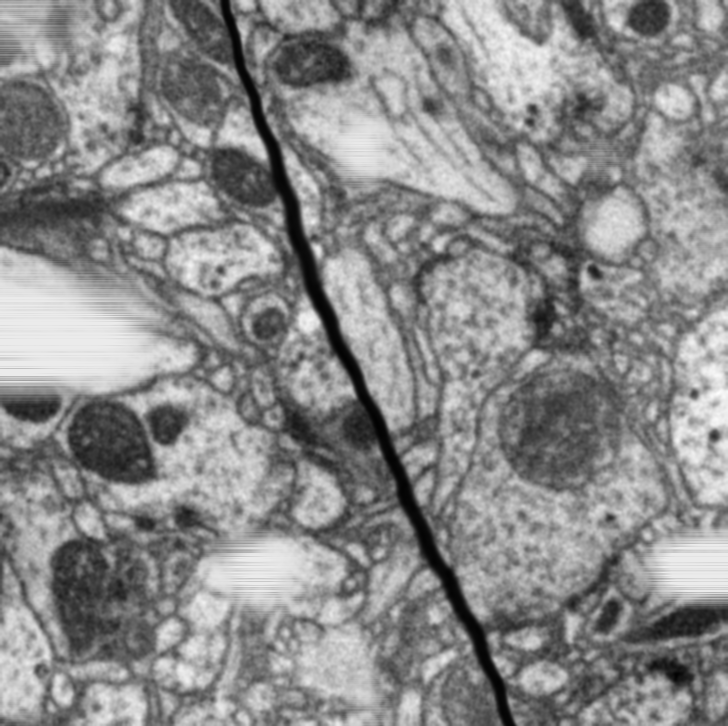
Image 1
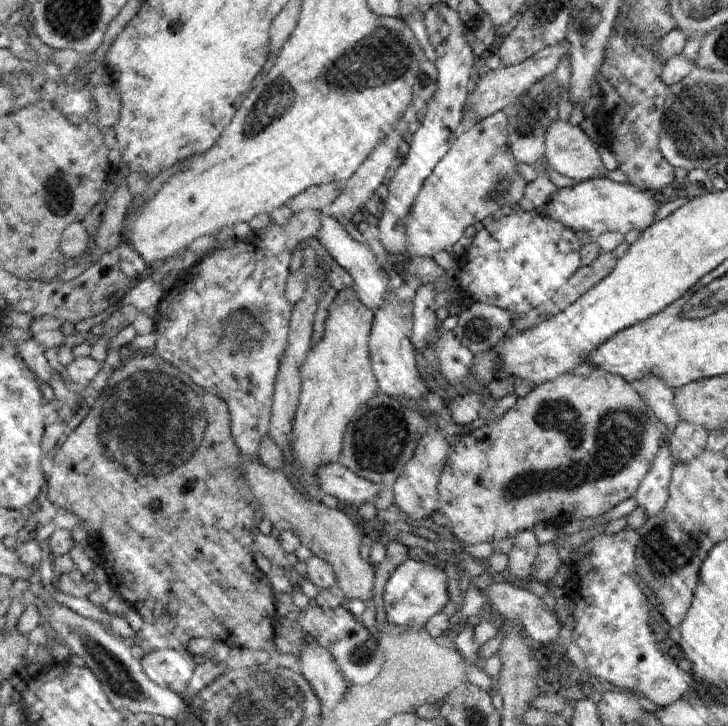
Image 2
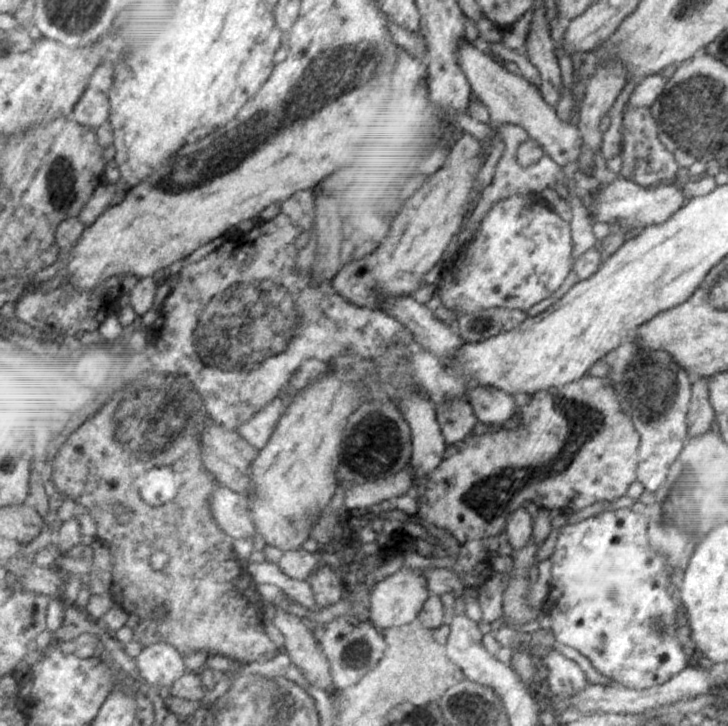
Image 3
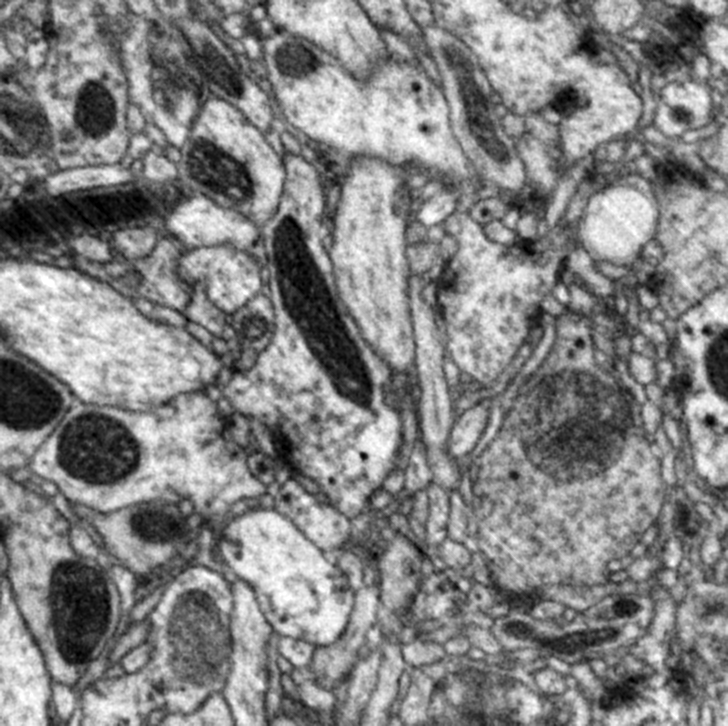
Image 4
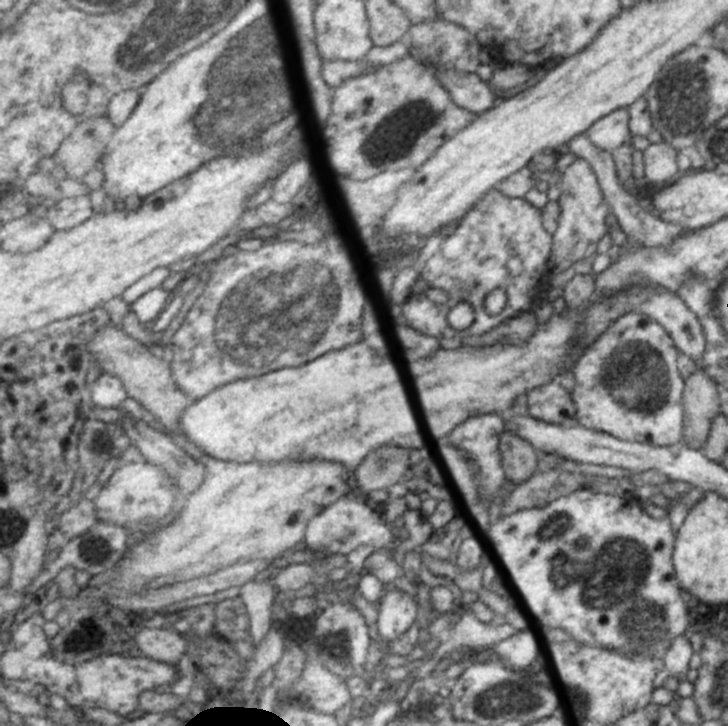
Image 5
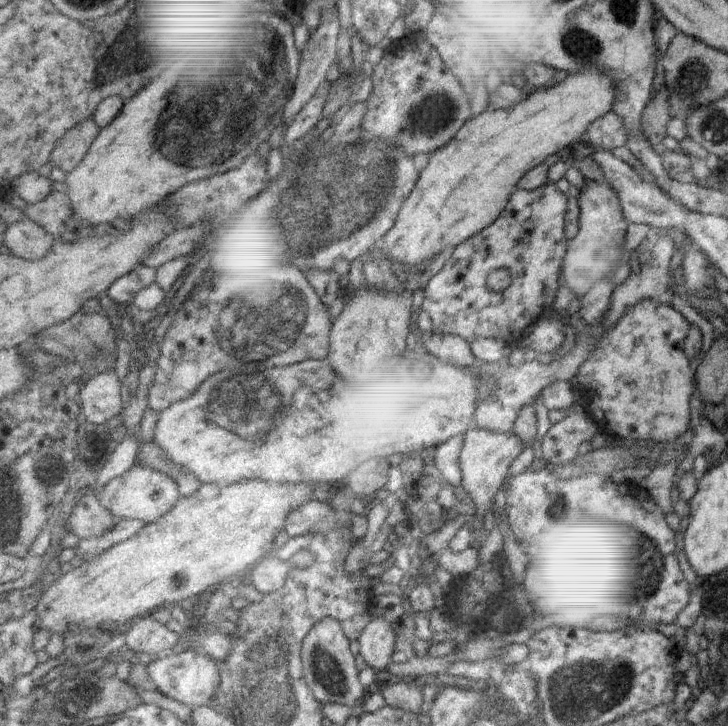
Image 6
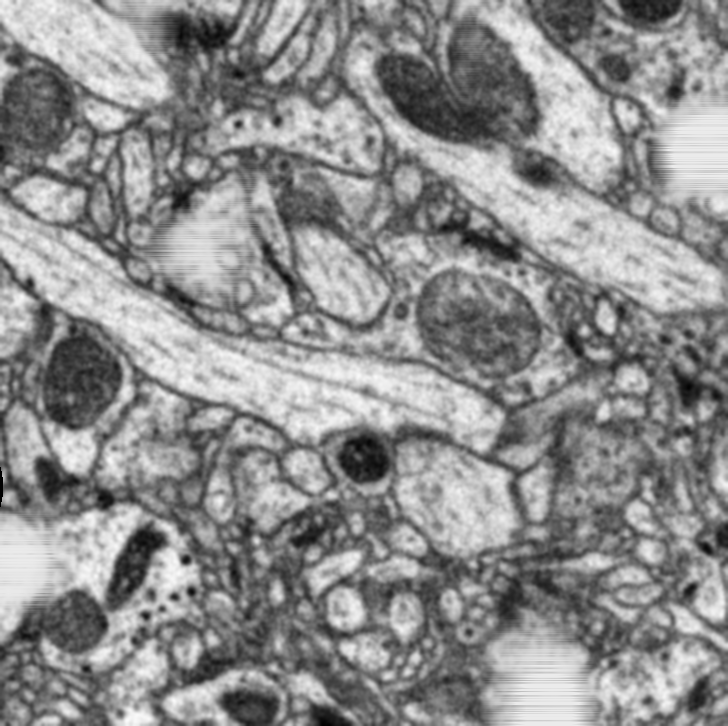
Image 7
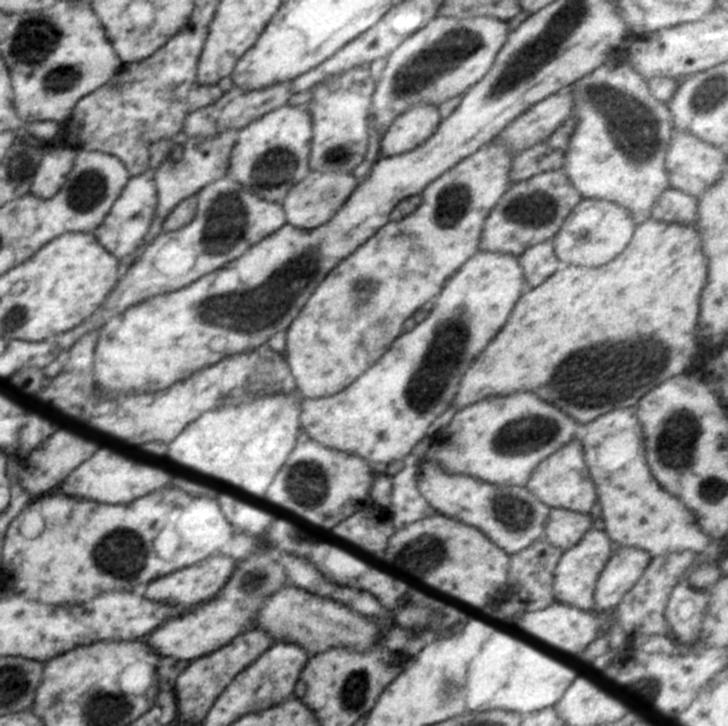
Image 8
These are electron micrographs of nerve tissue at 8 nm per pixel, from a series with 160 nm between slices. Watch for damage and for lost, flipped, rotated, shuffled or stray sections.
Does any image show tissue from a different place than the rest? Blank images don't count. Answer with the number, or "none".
8

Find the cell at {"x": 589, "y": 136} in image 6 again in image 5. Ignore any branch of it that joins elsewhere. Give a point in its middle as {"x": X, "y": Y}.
{"x": 611, "y": 132}

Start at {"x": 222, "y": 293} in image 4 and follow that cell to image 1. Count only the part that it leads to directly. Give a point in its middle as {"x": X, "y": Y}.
{"x": 211, "y": 263}

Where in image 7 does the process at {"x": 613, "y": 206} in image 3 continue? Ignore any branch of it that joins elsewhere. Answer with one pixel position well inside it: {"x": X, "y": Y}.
{"x": 51, "y": 201}

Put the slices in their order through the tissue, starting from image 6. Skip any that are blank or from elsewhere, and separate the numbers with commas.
6, 5, 7, 3, 2, 1, 4

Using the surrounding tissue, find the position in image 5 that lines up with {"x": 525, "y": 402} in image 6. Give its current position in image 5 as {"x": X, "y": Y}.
{"x": 512, "y": 407}

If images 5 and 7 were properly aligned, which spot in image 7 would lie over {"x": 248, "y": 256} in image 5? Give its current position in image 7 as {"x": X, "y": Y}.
{"x": 503, "y": 266}

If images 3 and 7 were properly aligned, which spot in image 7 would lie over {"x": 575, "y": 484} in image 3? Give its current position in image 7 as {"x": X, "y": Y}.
{"x": 152, "y": 484}

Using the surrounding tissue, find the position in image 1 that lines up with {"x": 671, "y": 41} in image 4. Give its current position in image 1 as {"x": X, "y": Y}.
{"x": 666, "y": 43}

